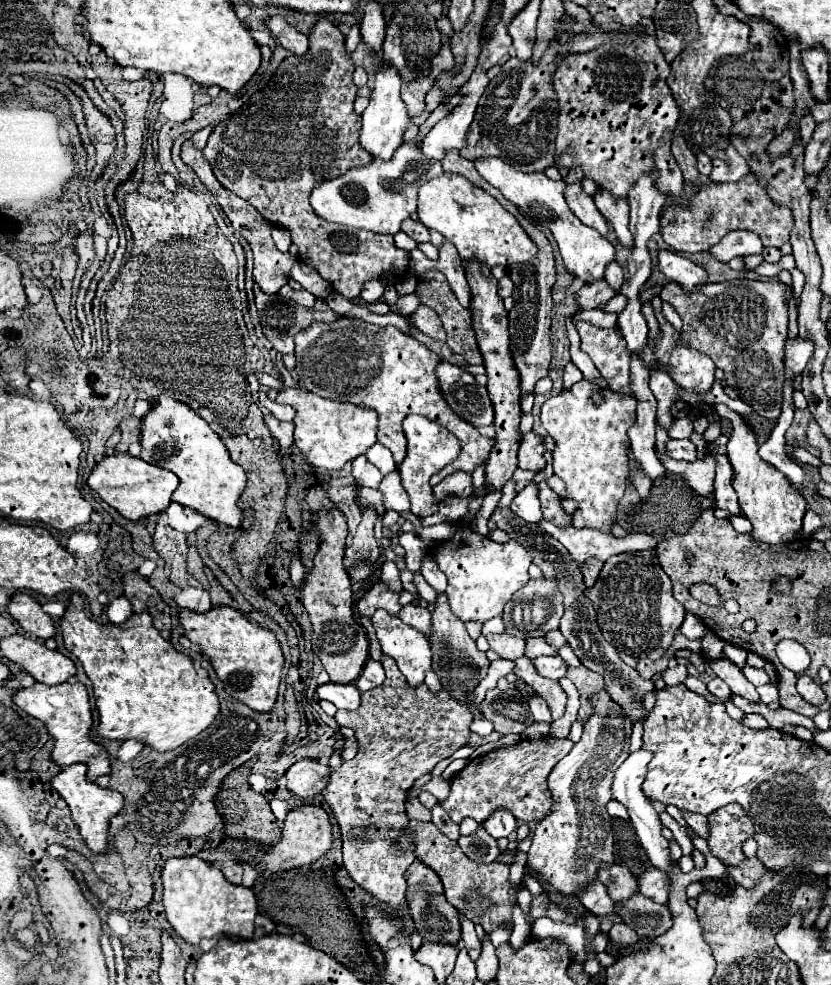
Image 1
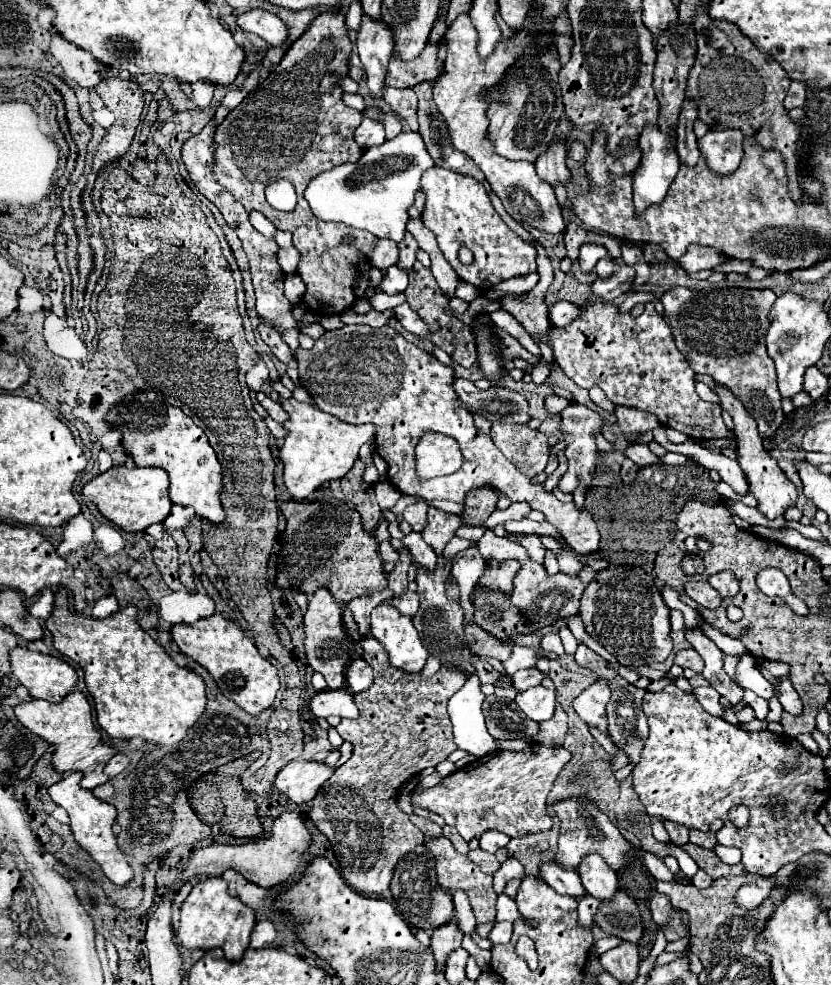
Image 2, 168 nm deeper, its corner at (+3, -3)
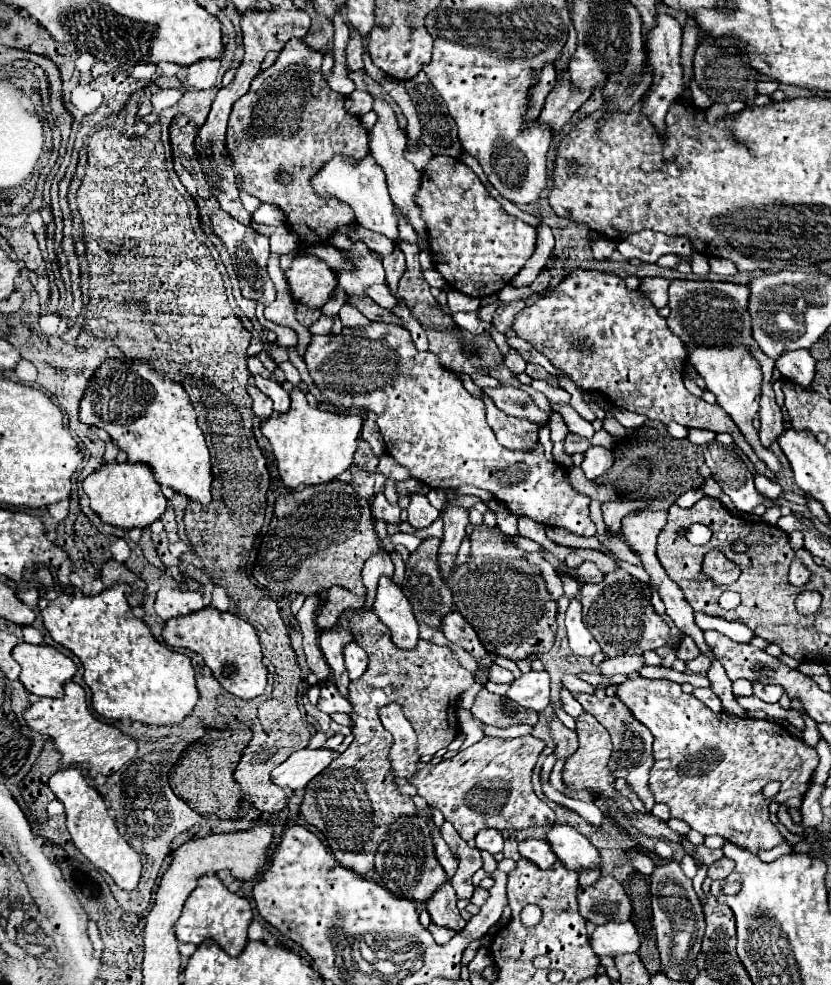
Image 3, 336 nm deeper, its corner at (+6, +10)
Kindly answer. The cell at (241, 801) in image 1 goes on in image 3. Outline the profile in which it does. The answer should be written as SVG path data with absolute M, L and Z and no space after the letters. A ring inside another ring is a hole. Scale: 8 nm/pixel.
M230 723L224 731L212 729L200 741L190 745L182 759L170 769L170 787L182 801L186 801L196 813L204 817L234 819L240 805L240 785L234 781L232 773L242 757L244 747L250 743L252 731L242 723ZM230 809L230 813L228 813Z

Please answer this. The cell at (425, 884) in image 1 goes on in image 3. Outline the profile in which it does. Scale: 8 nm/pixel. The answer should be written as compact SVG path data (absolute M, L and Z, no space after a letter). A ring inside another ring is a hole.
M430 807L414 811L412 815L398 817L390 825L384 841L376 849L376 861L374 861L376 875L380 883L394 895L410 897L414 901L428 901L434 895L434 891L448 879L446 871L442 869L434 853L434 843L428 827L432 817L434 813Z

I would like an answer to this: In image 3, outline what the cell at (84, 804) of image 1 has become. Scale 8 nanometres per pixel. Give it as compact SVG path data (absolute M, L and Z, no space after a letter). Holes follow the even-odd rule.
M68 767L60 769L54 773L48 781L52 793L56 799L64 805L66 811L66 827L70 831L72 843L78 847L78 851L98 869L108 873L114 883L124 889L124 891L134 891L140 881L140 871L142 871L142 861L140 855L120 837L114 819L108 815L108 807L104 799L98 795L94 787L86 783L82 777L82 771L78 767Z

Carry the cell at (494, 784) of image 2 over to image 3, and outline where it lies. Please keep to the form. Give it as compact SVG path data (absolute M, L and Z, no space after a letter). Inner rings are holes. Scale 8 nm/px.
M532 735L516 737L516 739L490 739L484 737L480 743L462 749L452 759L444 759L438 765L420 763L418 773L410 779L410 783L418 789L418 795L426 799L426 803L438 811L442 811L444 819L454 825L458 835L464 841L476 837L482 829L498 829L498 831L512 831L512 829L528 829L528 827L548 827L554 823L554 809L548 807L540 797L536 797L532 789L532 769L536 765L538 755L542 753L544 743Z

